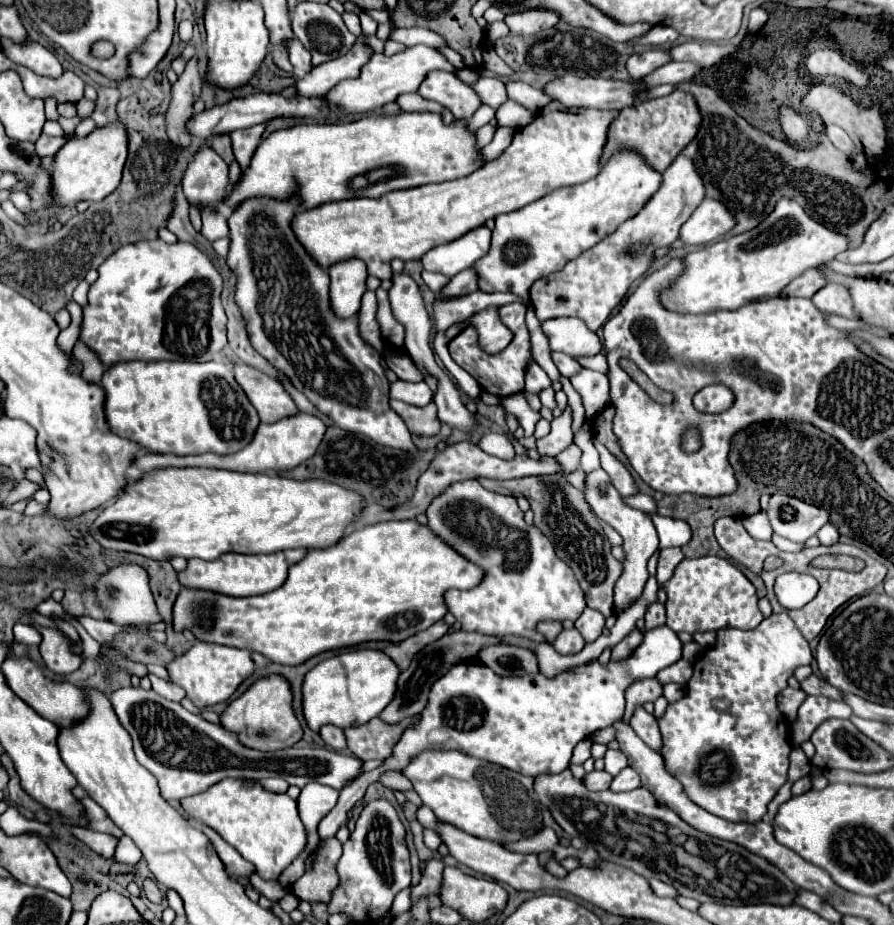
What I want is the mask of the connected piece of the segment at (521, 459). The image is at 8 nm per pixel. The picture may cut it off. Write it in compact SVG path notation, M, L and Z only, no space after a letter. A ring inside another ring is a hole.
M461 441L461 443L455 443L455 445L445 445L445 443L439 443L437 445L437 455L433 457L433 463L429 463L429 467L425 469L425 473L417 479L417 487L415 487L415 495L411 501L387 511L379 505L363 505L361 507L361 513L357 517L357 521L347 527L347 531L353 531L357 527L363 527L363 525L371 525L371 523L379 523L379 521L391 521L391 519L397 519L397 521L403 521L403 519L415 519L419 513L425 513L425 509L429 507L431 499L435 495L439 495L447 485L455 483L455 481L463 481L463 479L477 479L477 477L489 477L489 479L517 479L517 477L527 477L527 475L551 475L551 473L557 473L559 471L559 465L553 457L543 457L541 461L533 461L531 457L527 455L517 455L515 459L511 461L503 461L503 459L497 459L493 455L487 455L483 449L479 449L479 445L475 443L469 443L469 441Z

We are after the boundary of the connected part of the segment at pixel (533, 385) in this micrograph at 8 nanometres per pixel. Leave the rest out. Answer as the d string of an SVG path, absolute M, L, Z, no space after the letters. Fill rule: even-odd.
M532 359L531 363L527 367L527 373L525 374L525 388L524 392L539 394L541 389L545 389L545 387L550 387L552 382L543 373L543 369L535 363L535 360Z

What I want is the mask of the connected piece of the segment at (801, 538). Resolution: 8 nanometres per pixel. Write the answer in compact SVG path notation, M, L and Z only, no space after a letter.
M773 495L767 515L773 531L795 543L805 543L829 519L829 513L825 509L789 495Z

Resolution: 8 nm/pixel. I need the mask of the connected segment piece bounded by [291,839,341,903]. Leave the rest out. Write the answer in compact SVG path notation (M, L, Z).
M327 839L317 855L317 861L313 863L313 869L291 885L293 895L307 901L327 903L333 889L339 883L339 877L335 873L335 863L339 857L341 857L341 843L337 839Z

